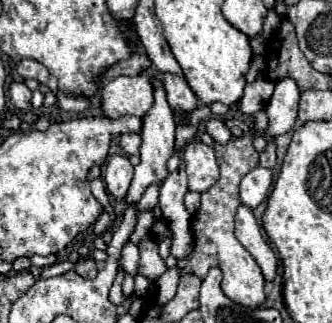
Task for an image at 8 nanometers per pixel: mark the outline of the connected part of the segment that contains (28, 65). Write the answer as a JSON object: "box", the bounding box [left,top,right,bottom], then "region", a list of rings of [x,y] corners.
{"box":[17,60,57,92],"region":[[[21,60],[17,64],[17,72],[23,76],[23,78],[33,78],[41,84],[45,84],[51,92],[57,92],[57,78],[51,76],[47,72],[47,68],[43,64],[39,64],[37,60]]]}

